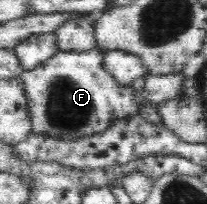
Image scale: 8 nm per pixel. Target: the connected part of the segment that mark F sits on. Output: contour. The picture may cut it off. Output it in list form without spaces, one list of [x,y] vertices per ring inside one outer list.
[[[96,47],[84,51],[56,52],[46,62],[19,76],[30,110],[32,132],[46,134],[50,138],[75,141],[103,133],[117,120],[132,118],[139,114],[139,102],[144,100],[152,106],[175,99],[184,89],[181,73],[168,75],[148,74],[142,81],[144,89],[137,92],[135,84],[118,83],[103,66],[103,50]]]

